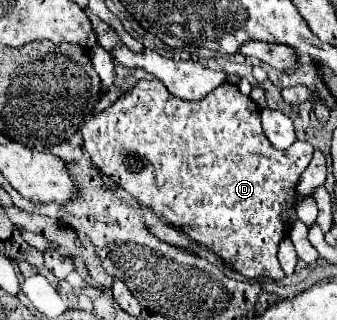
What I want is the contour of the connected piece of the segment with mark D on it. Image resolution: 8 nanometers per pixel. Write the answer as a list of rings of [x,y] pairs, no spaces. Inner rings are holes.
[[[158,80],[152,82],[138,82],[128,94],[124,94],[120,100],[116,100],[116,104],[112,104],[108,110],[96,114],[92,120],[88,120],[82,128],[80,128],[82,136],[84,136],[84,150],[90,154],[94,166],[108,178],[112,178],[112,182],[118,188],[124,188],[130,196],[134,196],[142,206],[152,208],[164,222],[180,228],[188,238],[192,238],[198,244],[208,246],[214,254],[218,254],[230,268],[238,270],[242,276],[246,278],[258,278],[258,276],[266,276],[272,280],[280,280],[284,278],[284,272],[278,264],[276,252],[278,252],[278,244],[280,240],[286,236],[284,224],[280,222],[280,212],[288,210],[294,206],[296,202],[296,184],[302,176],[302,172],[308,168],[310,160],[312,160],[312,144],[310,142],[296,142],[292,144],[288,150],[276,150],[270,140],[266,138],[266,134],[262,132],[262,124],[260,124],[260,108],[254,104],[254,100],[250,96],[244,96],[234,84],[224,82],[220,88],[212,90],[208,96],[204,96],[204,100],[192,102],[192,100],[180,100],[176,96],[172,96],[168,92],[168,88],[164,88],[164,84],[160,84]]]

